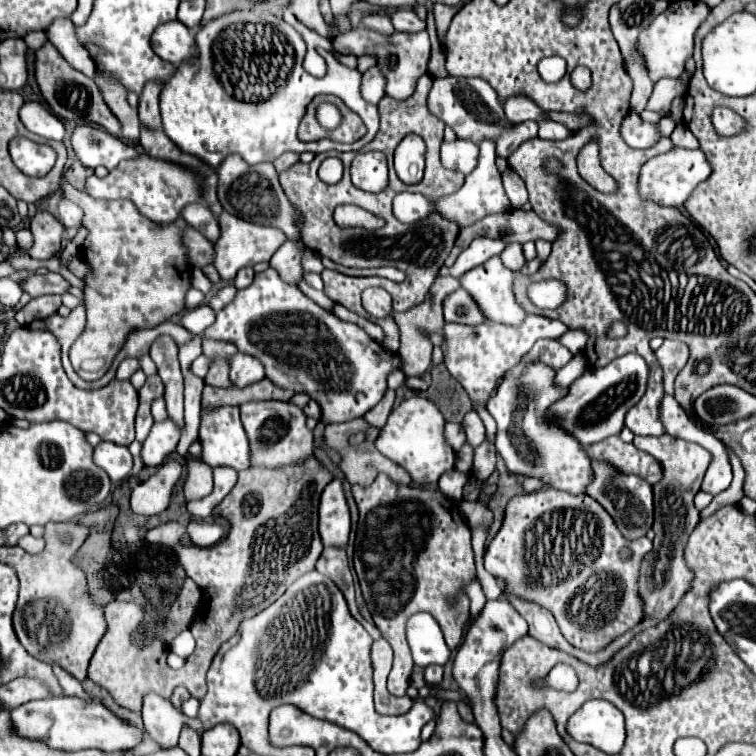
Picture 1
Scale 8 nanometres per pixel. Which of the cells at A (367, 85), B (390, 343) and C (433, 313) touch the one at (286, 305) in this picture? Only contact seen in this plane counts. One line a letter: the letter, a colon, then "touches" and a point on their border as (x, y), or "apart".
A: apart
B: touches (388, 349)
C: touches (400, 360)

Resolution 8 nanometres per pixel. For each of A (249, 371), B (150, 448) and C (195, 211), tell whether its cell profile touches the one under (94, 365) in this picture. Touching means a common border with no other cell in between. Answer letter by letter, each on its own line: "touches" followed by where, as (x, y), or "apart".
A: apart
B: apart
C: touches (185, 220)

